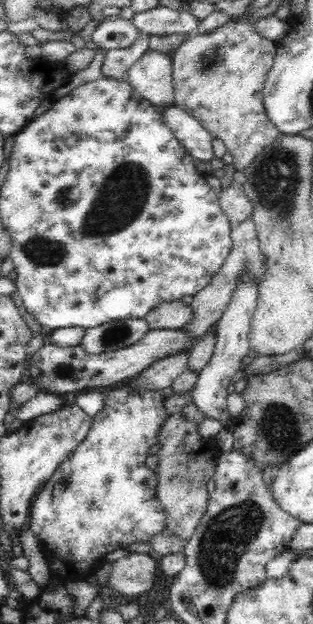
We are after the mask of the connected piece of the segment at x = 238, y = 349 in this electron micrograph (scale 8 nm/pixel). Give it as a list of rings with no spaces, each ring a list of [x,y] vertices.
[[[244,273],[244,277],[238,281],[238,287],[232,293],[230,303],[226,305],[226,311],[222,315],[222,319],[216,323],[216,347],[214,347],[214,355],[210,359],[210,363],[198,373],[198,381],[196,387],[192,391],[192,403],[204,413],[204,419],[216,419],[220,423],[230,421],[230,413],[228,413],[228,385],[232,383],[234,375],[242,369],[242,359],[248,355],[250,351],[250,325],[258,307],[258,289],[260,285],[256,283],[256,279],[250,273]]]

